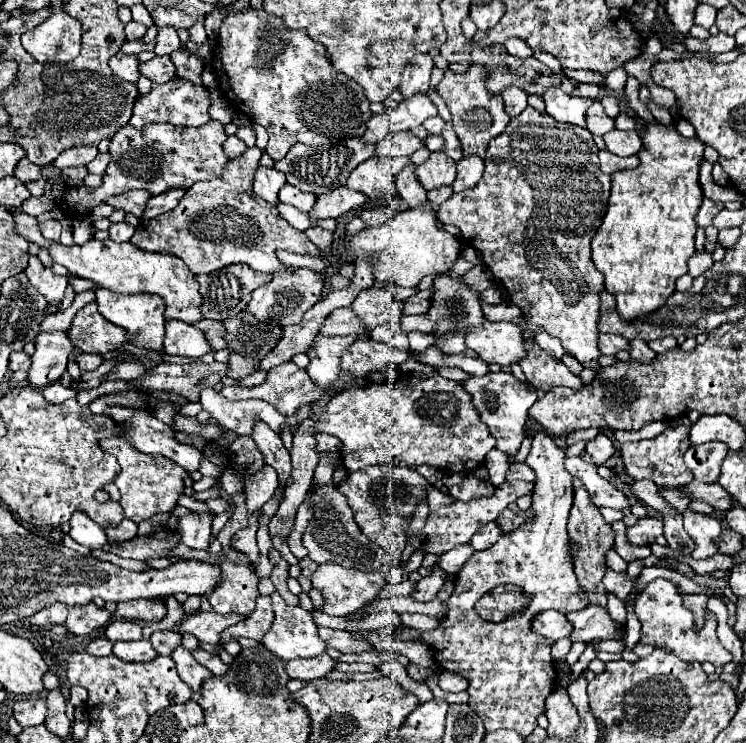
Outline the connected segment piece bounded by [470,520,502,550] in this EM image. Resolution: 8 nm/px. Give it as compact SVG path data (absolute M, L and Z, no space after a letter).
M494 520L490 524L484 524L478 530L478 536L474 536L474 540L470 540L470 544L474 546L474 550L484 550L490 548L494 544L494 540L498 540L502 536L502 532L498 532L498 524L494 524Z

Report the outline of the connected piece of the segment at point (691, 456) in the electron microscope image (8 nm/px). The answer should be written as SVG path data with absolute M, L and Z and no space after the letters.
M706 442L700 446L690 446L684 454L688 470L694 474L694 480L716 482L720 476L720 464L726 458L728 448L722 442Z

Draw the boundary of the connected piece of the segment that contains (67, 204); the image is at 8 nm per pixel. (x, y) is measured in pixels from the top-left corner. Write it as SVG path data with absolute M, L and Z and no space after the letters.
M210 120L204 126L174 126L174 124L148 124L144 128L134 128L126 124L110 140L110 164L104 174L100 188L74 186L66 188L60 202L56 202L68 218L90 214L94 206L102 204L108 196L122 194L132 188L148 190L152 196L162 194L172 188L188 190L198 180L214 180L222 176L226 162L230 160L224 154L226 142L224 126L216 120Z

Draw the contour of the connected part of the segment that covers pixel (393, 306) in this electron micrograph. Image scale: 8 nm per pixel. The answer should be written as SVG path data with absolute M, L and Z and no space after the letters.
M378 288L364 290L362 296L358 296L352 302L352 308L354 314L366 326L364 336L368 336L380 324L400 322L402 316L402 302L394 300L386 290L378 290Z

